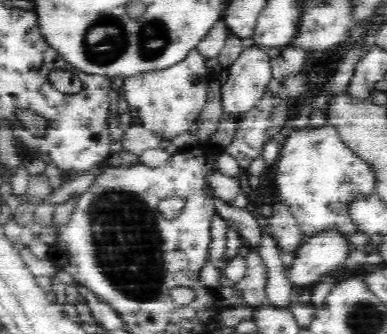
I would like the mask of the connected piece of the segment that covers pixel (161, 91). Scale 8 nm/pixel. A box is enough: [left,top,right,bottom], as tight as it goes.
[120,49,210,140]

